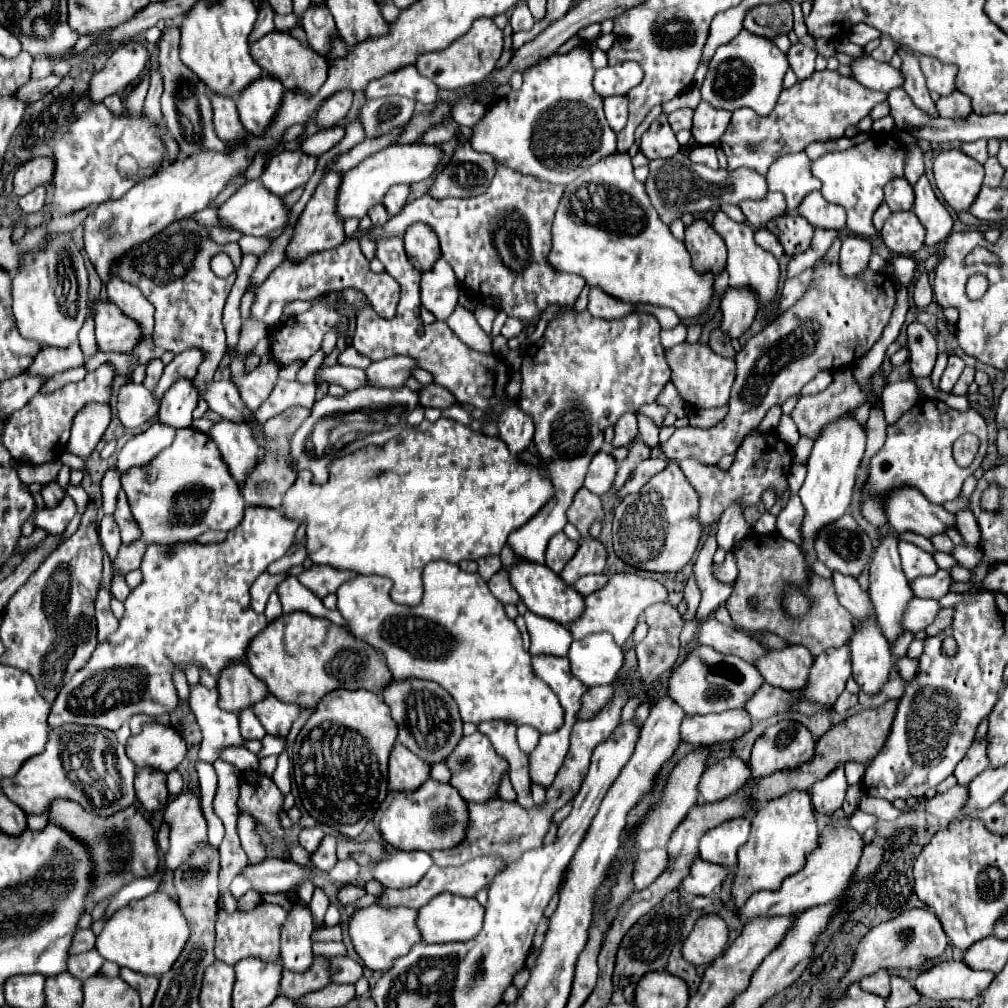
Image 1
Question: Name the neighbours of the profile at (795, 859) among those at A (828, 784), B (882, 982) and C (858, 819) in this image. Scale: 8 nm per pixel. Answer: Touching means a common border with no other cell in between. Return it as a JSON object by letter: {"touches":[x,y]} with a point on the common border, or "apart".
{"A":{"touches":[810,801]},"B":"apart","C":"apart"}

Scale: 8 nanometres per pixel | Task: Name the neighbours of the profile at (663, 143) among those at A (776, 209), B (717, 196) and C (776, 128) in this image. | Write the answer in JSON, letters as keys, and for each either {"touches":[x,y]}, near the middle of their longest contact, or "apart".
{"A":"apart","B":{"touches":[665,158]},"C":"apart"}

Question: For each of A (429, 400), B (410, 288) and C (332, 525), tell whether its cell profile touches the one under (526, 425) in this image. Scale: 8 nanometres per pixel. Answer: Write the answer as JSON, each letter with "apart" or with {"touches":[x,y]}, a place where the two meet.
{"A":"apart","B":{"touches":[503,409]},"C":{"touches":[506,445]}}

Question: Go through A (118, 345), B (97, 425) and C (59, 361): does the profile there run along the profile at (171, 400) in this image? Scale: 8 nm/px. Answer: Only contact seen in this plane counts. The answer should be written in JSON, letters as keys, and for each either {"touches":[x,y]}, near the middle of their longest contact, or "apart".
{"A":"apart","B":"apart","C":"apart"}

